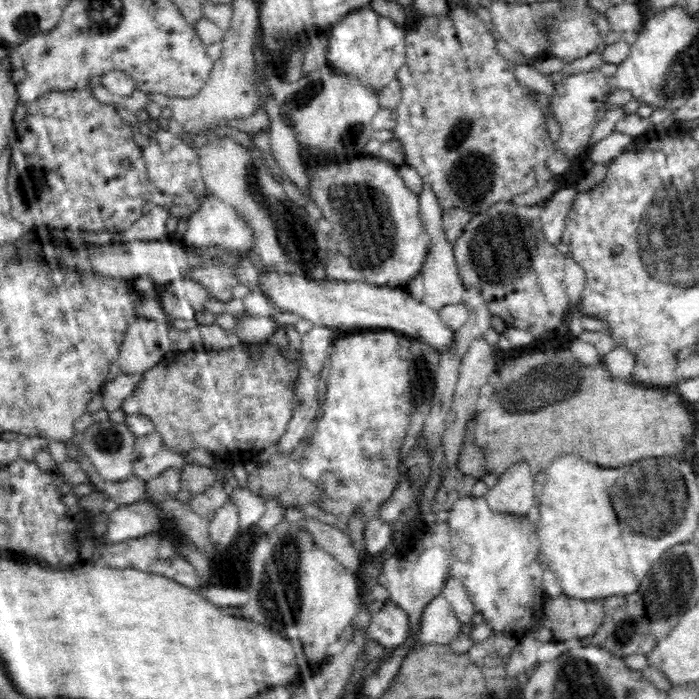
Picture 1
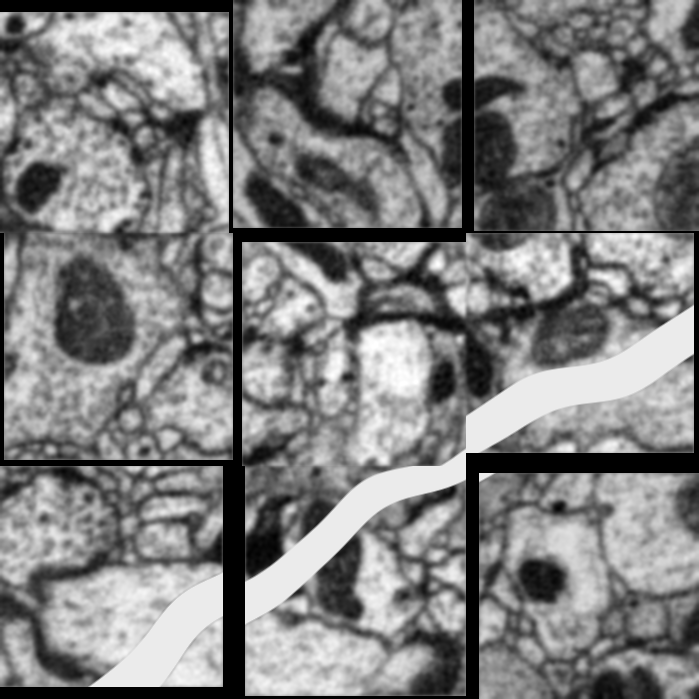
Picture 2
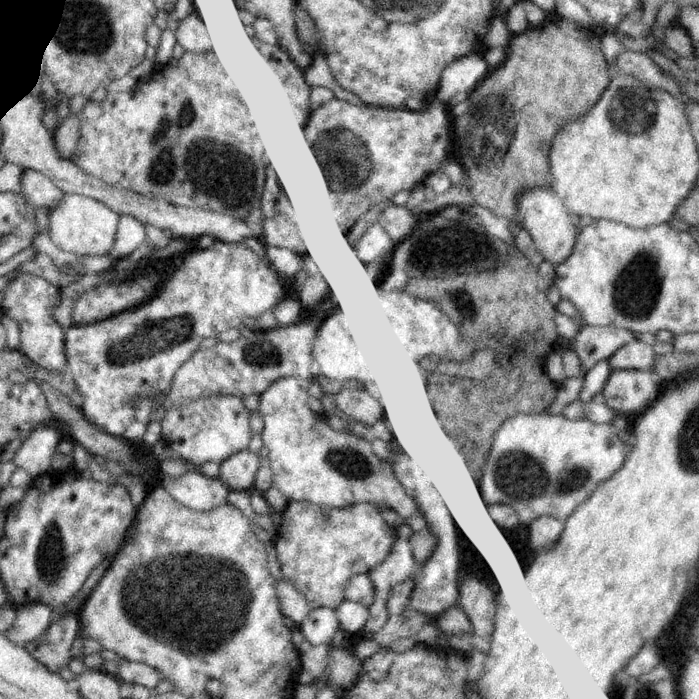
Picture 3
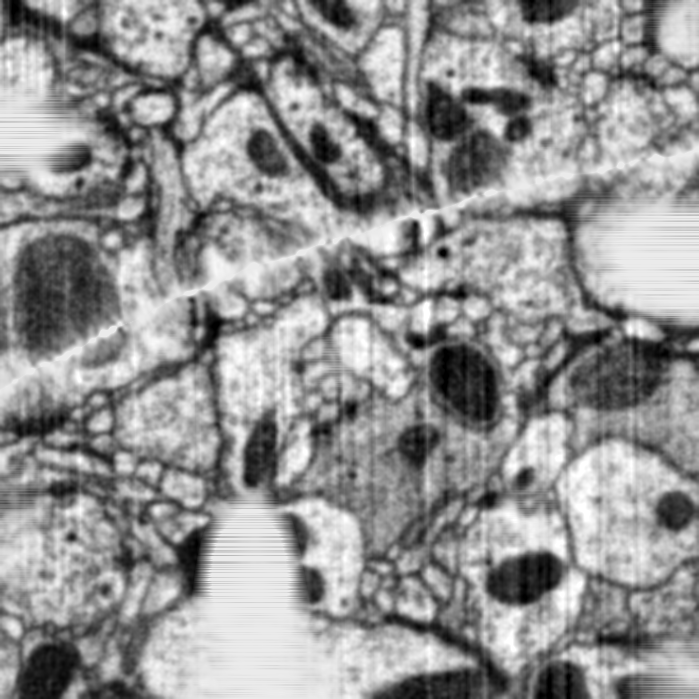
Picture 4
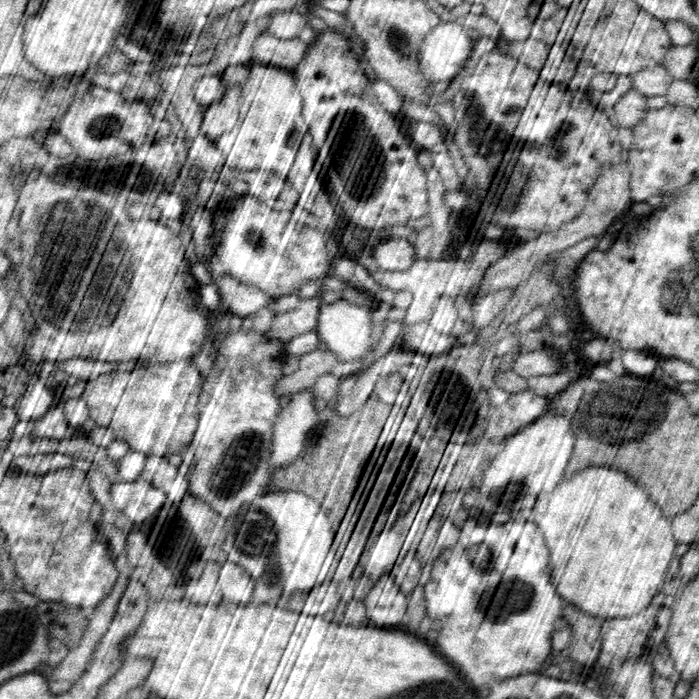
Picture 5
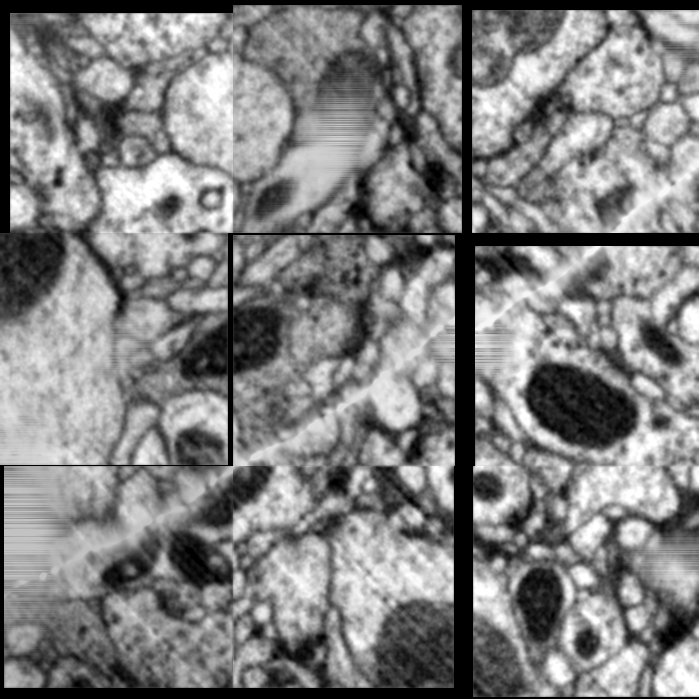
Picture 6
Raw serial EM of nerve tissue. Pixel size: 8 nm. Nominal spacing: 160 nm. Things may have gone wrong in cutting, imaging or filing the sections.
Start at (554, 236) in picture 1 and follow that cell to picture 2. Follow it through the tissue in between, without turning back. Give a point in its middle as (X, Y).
(586, 163)

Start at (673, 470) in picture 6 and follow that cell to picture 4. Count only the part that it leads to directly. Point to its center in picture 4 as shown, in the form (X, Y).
(216, 60)

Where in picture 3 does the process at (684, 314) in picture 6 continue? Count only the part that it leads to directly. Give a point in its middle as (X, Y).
(80, 225)

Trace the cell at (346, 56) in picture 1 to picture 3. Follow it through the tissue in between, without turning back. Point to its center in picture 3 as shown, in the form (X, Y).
(39, 189)

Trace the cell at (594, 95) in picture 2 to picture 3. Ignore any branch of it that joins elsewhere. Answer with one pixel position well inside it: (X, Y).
(193, 33)

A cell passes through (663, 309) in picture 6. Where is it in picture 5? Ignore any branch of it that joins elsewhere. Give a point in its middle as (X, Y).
(388, 11)

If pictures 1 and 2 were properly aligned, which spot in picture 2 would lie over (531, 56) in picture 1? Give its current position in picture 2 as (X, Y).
(536, 30)

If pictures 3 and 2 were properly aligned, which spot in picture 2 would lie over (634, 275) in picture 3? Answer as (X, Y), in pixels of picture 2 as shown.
(564, 575)

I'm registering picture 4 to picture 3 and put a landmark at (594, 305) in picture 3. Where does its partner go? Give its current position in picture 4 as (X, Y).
(473, 544)

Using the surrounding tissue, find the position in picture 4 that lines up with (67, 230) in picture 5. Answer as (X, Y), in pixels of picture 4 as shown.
(49, 265)

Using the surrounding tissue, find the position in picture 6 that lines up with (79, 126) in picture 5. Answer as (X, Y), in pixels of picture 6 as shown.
(591, 671)

